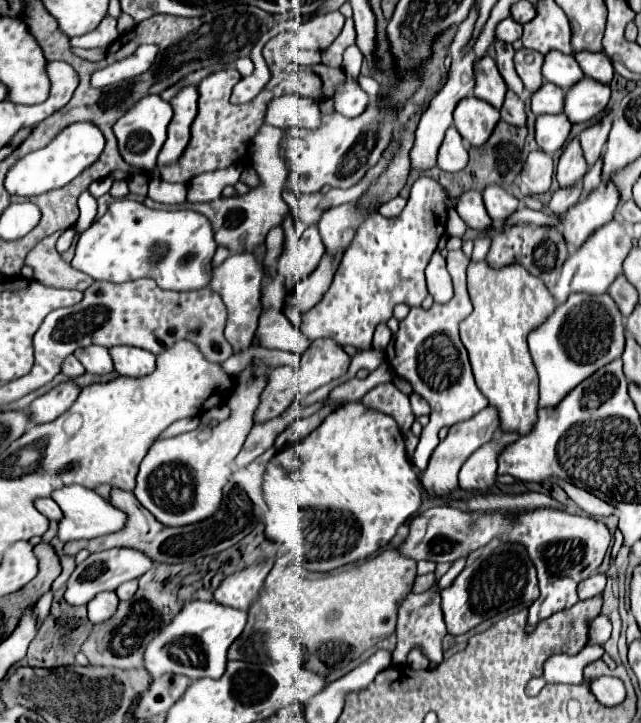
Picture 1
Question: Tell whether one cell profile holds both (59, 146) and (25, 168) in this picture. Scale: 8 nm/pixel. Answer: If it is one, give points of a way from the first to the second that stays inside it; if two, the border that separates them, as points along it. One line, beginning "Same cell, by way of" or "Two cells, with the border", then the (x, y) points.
Same cell, by way of (50, 170)

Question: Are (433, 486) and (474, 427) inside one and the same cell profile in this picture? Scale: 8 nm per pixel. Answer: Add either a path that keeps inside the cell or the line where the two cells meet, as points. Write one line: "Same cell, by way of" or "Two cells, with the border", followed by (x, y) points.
Same cell, by way of (450, 455)

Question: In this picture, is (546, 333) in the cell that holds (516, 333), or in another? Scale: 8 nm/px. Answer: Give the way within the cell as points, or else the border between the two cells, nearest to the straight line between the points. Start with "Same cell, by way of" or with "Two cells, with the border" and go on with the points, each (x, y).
Two cells, with the border (538, 388), (538, 374), (527, 341), (529, 334), (534, 332), (538, 325), (544, 324), (549, 319), (549, 316), (553, 314), (558, 304)

